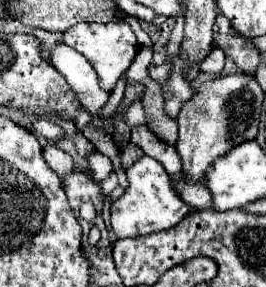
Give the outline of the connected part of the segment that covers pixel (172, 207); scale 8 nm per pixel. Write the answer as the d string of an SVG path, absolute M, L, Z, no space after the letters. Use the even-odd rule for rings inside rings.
M148 156L140 158L138 162L134 162L128 168L128 182L130 182L128 190L110 208L110 212L112 212L112 218L110 218L112 230L118 238L146 236L146 234L152 234L152 232L168 230L168 228L176 226L192 210L174 192L170 176L166 174L164 166L160 162L148 158Z

